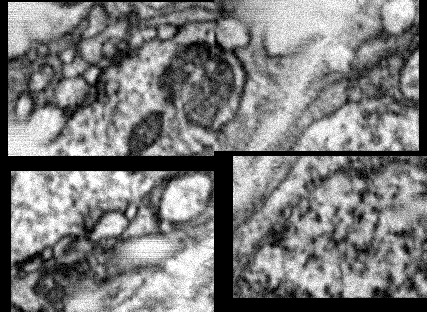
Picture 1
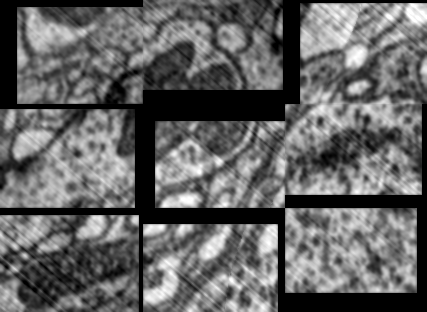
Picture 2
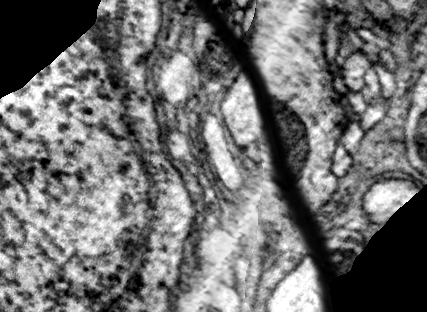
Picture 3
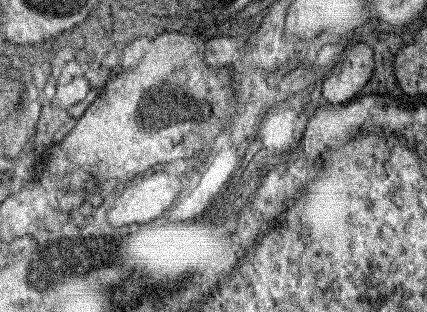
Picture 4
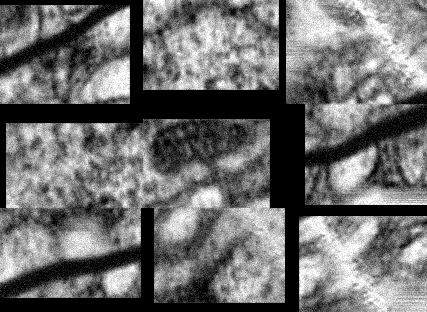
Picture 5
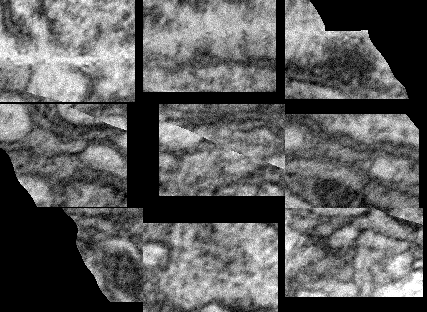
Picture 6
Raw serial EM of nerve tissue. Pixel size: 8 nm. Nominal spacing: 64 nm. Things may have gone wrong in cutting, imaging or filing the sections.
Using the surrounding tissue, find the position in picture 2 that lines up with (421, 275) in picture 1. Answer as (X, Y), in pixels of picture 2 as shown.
(392, 258)

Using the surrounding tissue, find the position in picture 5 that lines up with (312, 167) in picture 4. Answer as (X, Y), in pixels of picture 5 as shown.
(152, 44)

